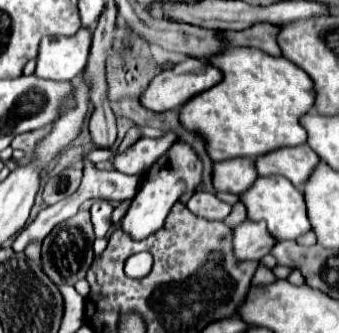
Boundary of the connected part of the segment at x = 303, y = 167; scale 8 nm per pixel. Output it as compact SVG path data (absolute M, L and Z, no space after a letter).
M299 145L299 149L279 149L279 153L271 153L271 157L259 157L257 173L261 177L287 177L297 189L303 189L319 161L309 145Z

